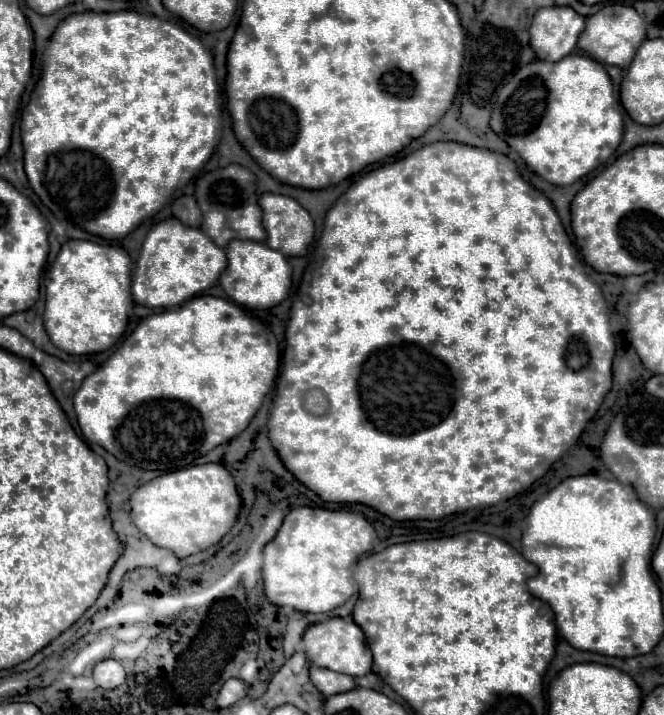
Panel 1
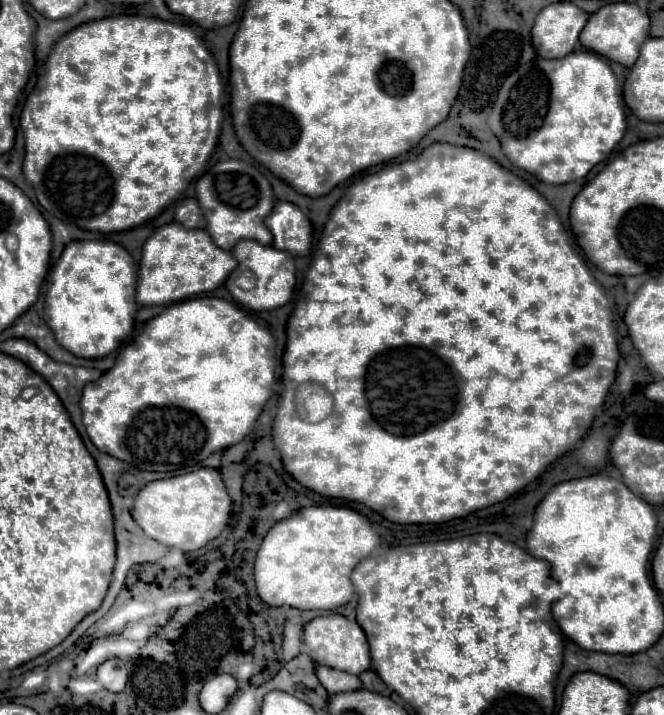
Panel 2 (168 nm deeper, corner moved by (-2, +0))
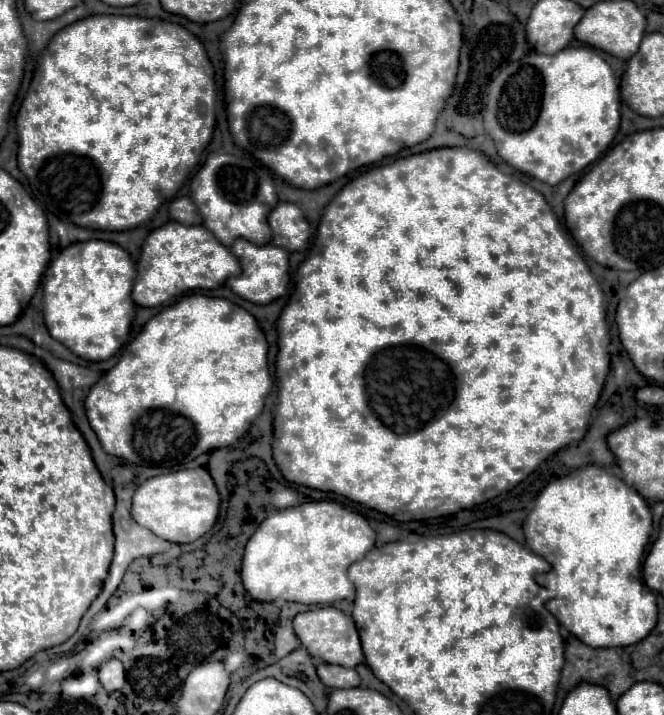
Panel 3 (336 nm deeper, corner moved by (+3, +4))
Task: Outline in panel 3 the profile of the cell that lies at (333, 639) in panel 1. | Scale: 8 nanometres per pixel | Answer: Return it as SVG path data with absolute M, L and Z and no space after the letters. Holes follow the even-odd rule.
M324 606L324 608L296 614L294 632L300 638L302 646L308 650L308 654L316 660L324 660L324 662L332 662L332 664L348 666L348 668L354 668L364 660L360 638L358 638L352 618L348 618L346 614L342 614L340 610L336 610L332 606ZM348 626L350 626L350 638L348 638Z

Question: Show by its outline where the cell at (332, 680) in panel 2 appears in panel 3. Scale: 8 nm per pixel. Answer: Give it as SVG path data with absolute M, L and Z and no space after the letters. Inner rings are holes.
M318 664L318 676L328 688L352 688L360 686L360 676L354 668L344 668L336 664Z

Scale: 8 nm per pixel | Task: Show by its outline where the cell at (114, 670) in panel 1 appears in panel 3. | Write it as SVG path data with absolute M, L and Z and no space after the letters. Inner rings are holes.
M108 660L106 664L102 664L100 670L98 670L98 676L100 676L102 686L108 692L120 690L124 686L124 682L126 682L126 670L124 670L120 660Z

